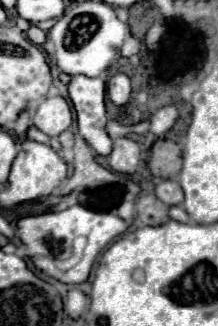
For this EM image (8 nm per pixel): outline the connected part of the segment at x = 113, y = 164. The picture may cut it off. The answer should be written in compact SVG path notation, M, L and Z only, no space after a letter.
M116 138L114 150L108 156L108 164L112 170L120 174L134 174L140 162L140 146L130 138Z

